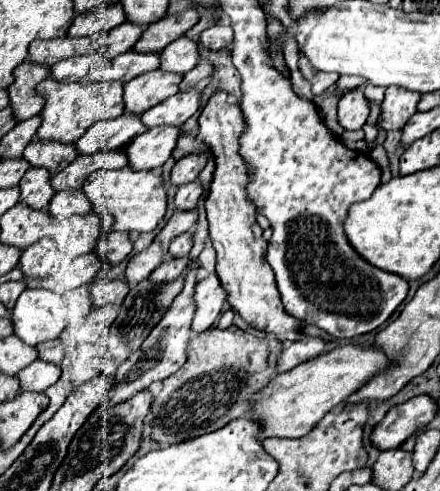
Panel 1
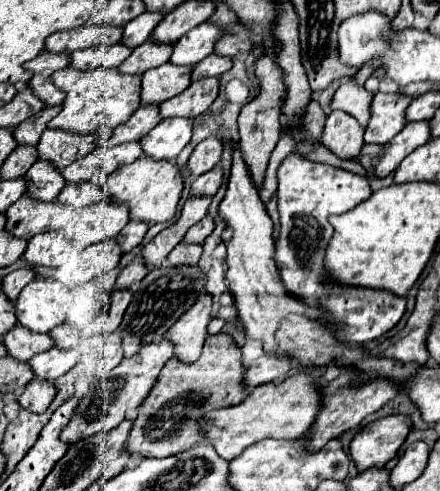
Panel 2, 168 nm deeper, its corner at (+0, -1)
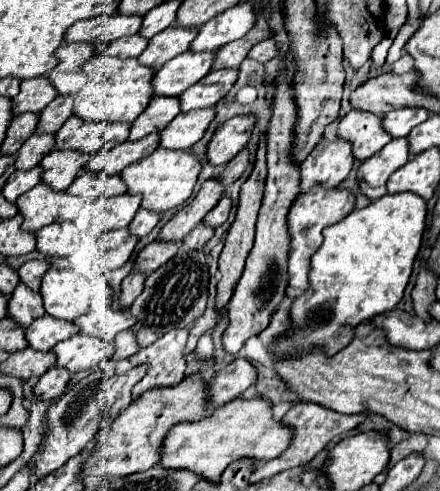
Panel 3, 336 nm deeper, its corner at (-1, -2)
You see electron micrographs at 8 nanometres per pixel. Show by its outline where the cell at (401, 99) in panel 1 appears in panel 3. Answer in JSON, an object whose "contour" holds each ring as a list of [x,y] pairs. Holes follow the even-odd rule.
{"contour":[[[349,111],[341,119],[337,137],[351,143],[351,151],[357,161],[365,161],[391,141],[391,135],[381,127],[381,119],[377,115],[363,115],[363,111]]]}

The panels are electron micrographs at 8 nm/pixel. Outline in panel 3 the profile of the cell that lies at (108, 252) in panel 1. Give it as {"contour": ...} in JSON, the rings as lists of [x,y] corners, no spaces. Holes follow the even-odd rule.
{"contour":[[[139,209],[137,215],[135,215],[135,219],[129,225],[129,231],[133,235],[137,235],[137,237],[145,237],[159,223],[159,219],[161,219],[159,213],[147,211],[147,209]]]}

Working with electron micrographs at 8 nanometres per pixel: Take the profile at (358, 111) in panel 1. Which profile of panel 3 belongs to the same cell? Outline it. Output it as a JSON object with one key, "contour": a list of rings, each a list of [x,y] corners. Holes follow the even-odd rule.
{"contour":[[[339,137],[321,139],[319,147],[301,163],[301,195],[311,191],[315,185],[323,189],[337,187],[351,171],[353,155],[351,145],[343,143]]]}

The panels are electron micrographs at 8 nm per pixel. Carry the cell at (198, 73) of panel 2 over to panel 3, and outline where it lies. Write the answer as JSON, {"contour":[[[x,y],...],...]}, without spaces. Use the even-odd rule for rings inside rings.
{"contour":[[[247,39],[227,43],[225,47],[221,47],[217,51],[213,69],[239,69],[239,65],[243,63],[243,59],[247,57],[247,53],[253,45],[255,45],[255,41],[247,41]]]}

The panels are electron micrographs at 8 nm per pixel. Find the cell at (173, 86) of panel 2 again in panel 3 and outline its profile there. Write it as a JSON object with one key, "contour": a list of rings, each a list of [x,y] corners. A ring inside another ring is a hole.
{"contour":[[[187,51],[167,61],[153,77],[155,95],[179,97],[185,89],[195,85],[199,79],[203,79],[211,71],[213,61],[215,61],[213,51],[203,51],[203,53]]]}

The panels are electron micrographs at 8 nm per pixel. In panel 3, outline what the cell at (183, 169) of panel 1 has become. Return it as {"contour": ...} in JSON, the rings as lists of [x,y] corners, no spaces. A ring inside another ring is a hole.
{"contour":[[[237,115],[223,123],[207,147],[209,163],[215,167],[227,165],[247,145],[255,123],[257,115]]]}

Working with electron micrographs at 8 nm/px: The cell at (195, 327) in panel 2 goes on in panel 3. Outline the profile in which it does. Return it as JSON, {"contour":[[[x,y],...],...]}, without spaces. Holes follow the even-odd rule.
{"contour":[[[173,329],[165,333],[161,339],[157,339],[153,345],[143,347],[129,357],[133,367],[147,365],[145,377],[133,387],[133,401],[151,389],[173,387],[183,379],[183,347],[187,343],[187,335],[187,329]]]}

